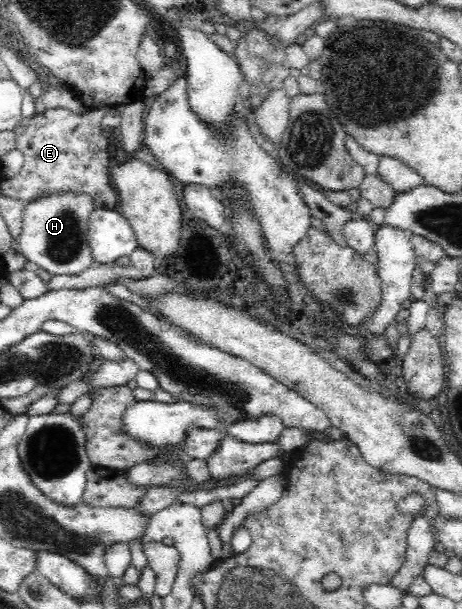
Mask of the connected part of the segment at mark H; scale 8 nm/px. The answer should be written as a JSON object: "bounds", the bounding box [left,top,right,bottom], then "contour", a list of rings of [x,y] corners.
{"bounds":[17,194,94,277],"contour":[[[57,194],[46,195],[45,198],[34,200],[25,207],[22,219],[22,232],[17,240],[17,248],[27,258],[27,264],[33,268],[43,268],[55,277],[58,275],[74,276],[94,265],[92,251],[87,241],[88,222],[94,212],[92,199],[88,195]]]}

